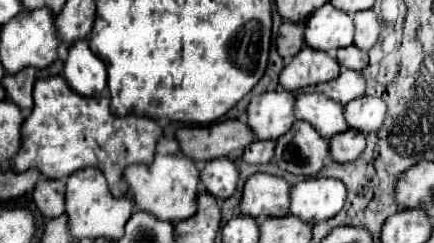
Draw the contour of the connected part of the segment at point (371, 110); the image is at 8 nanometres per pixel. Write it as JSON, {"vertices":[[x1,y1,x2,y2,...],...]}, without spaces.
{"vertices":[[363,95,345,105,345,121,353,129,361,131,363,135,369,135,369,133,381,129,383,121,385,121,385,113,387,113,387,105,379,97]]}

